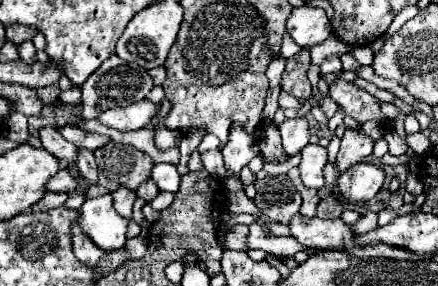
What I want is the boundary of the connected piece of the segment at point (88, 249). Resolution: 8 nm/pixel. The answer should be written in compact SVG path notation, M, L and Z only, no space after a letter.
M77 222L73 224L73 252L85 266L91 266L91 268L103 256L103 250L95 248L95 244L91 244L91 240L87 240L87 236L83 236L83 232L79 232Z

